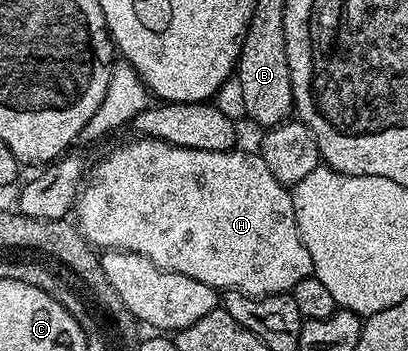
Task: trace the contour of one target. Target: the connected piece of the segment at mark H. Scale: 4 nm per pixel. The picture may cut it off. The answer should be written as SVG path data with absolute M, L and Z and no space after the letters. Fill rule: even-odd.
M146 135L135 140L139 141L127 141L124 145L117 146L112 153L105 154L96 163L95 170L92 173L90 170L86 174L79 196L73 206L73 217L77 222L79 232L82 233L87 242L103 251L124 249L130 253L140 253L148 257L153 263L157 263L160 269L189 275L189 279L197 279L217 291L236 289L249 294L251 297L268 297L274 293L290 294L291 288L297 283L301 283L301 279L312 276L309 251L305 247L297 227L295 208L291 198L292 190L277 179L273 179L273 171L269 171L269 167L265 167L265 159L261 159L258 152L197 151L196 149L186 149L180 145L171 145L167 141L159 141L155 137Z

